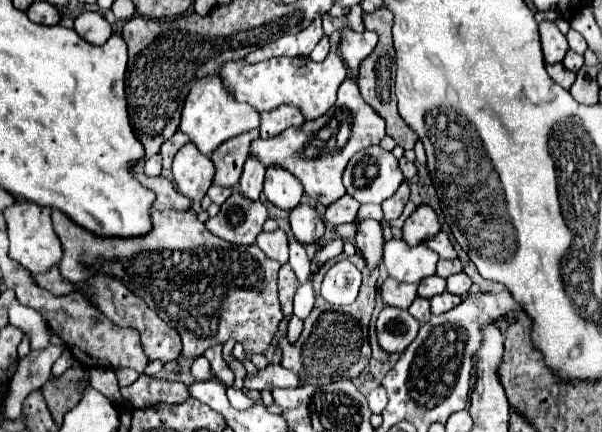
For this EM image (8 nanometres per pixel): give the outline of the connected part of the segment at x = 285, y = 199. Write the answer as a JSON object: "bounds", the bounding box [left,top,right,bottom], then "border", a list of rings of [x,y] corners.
{"bounds":[263,165,303,211],"border":[[[271,165],[265,173],[265,189],[263,189],[267,201],[271,201],[279,209],[291,211],[295,205],[299,205],[299,199],[303,195],[303,185],[299,185],[299,179],[287,169],[279,169],[279,165]]]}

